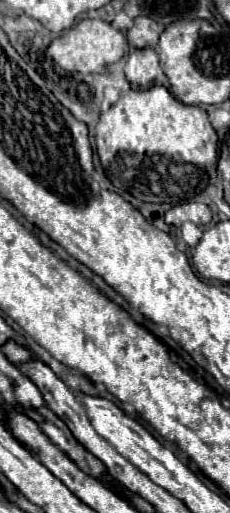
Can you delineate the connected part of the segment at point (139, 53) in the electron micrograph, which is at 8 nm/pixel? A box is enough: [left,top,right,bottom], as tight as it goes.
[124,49,160,89]

